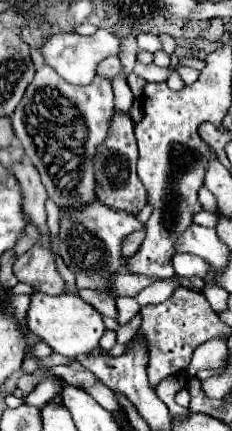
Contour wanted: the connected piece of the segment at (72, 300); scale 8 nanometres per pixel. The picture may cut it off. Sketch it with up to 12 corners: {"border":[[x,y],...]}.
{"border":[[34,292],[28,326],[54,352],[90,354],[106,332],[78,294]]}

